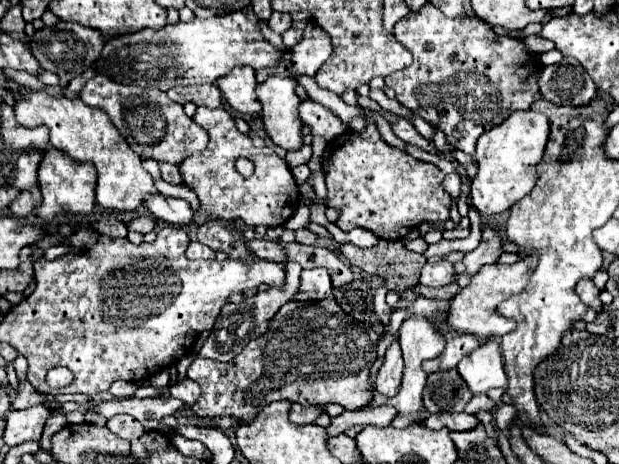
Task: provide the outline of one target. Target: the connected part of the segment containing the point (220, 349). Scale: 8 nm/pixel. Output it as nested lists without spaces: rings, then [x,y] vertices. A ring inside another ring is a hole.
[[[286,262],[286,284],[282,284],[278,288],[270,288],[266,292],[258,292],[254,298],[244,298],[240,304],[226,304],[226,308],[222,308],[220,316],[216,318],[216,324],[210,330],[208,340],[194,356],[212,358],[212,360],[220,360],[220,362],[232,360],[238,352],[242,352],[242,348],[250,340],[258,338],[260,332],[264,332],[268,328],[268,320],[274,318],[274,314],[280,310],[280,306],[284,306],[288,300],[294,298],[294,294],[300,288],[300,272],[302,272],[302,266],[298,262]]]

